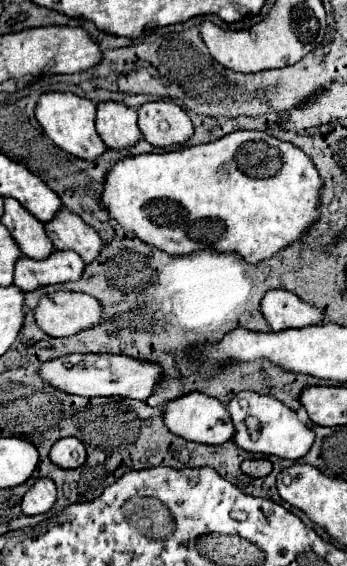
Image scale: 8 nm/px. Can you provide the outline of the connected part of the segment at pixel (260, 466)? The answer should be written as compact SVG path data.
M258 458L258 460L244 460L242 462L242 472L254 478L264 478L272 472L272 462L266 458Z

